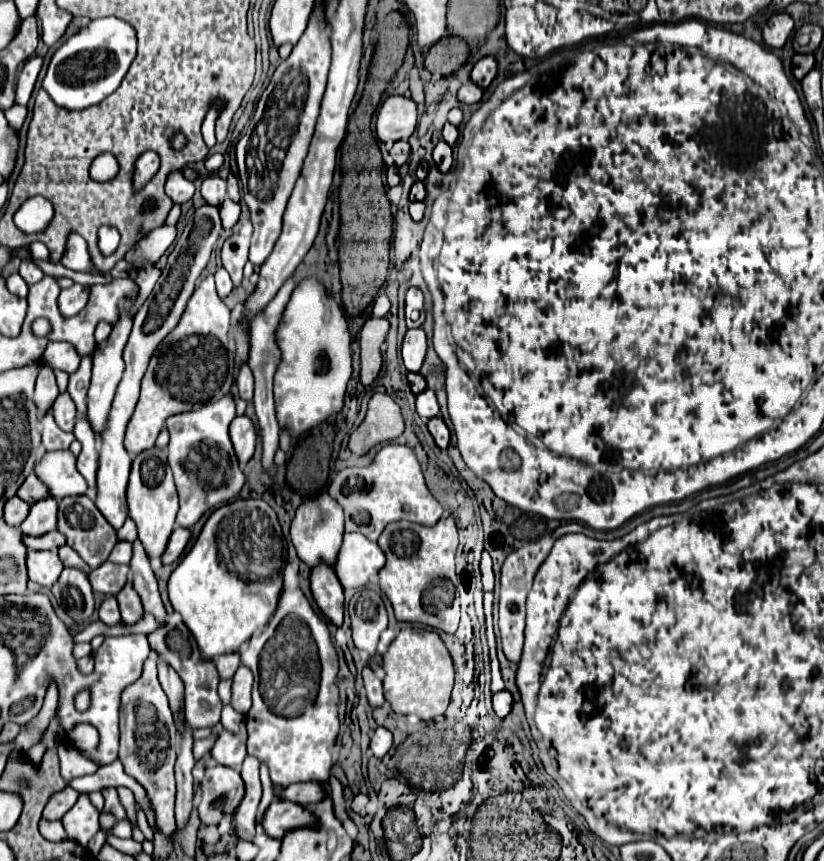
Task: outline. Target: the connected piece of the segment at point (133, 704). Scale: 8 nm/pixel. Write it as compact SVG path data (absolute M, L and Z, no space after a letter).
M153 656L145 660L143 676L127 686L121 694L121 708L119 708L119 728L121 728L121 742L119 742L119 760L125 772L135 778L147 792L151 810L155 814L155 828L171 838L175 834L175 776L173 766L177 758L177 728L171 716L171 708L163 688L157 680L157 662Z

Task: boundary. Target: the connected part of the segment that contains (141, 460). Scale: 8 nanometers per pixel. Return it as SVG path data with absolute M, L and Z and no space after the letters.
M153 446L151 450L143 450L133 458L129 486L127 486L127 506L129 506L129 516L137 524L139 540L143 542L149 558L159 558L175 528L175 516L179 508L173 474L171 468L167 466L167 450Z

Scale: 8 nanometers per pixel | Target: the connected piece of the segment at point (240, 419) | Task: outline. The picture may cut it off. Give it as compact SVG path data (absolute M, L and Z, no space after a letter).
M237 416L229 426L229 438L231 438L233 450L239 458L239 464L243 466L245 462L249 462L249 458L255 452L257 434L255 434L253 422L247 416Z

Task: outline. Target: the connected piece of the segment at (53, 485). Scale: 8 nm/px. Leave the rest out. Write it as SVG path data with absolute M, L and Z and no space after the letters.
M71 450L45 452L35 468L39 480L45 482L49 496L61 500L71 494L85 494L87 482L75 468L75 456Z

